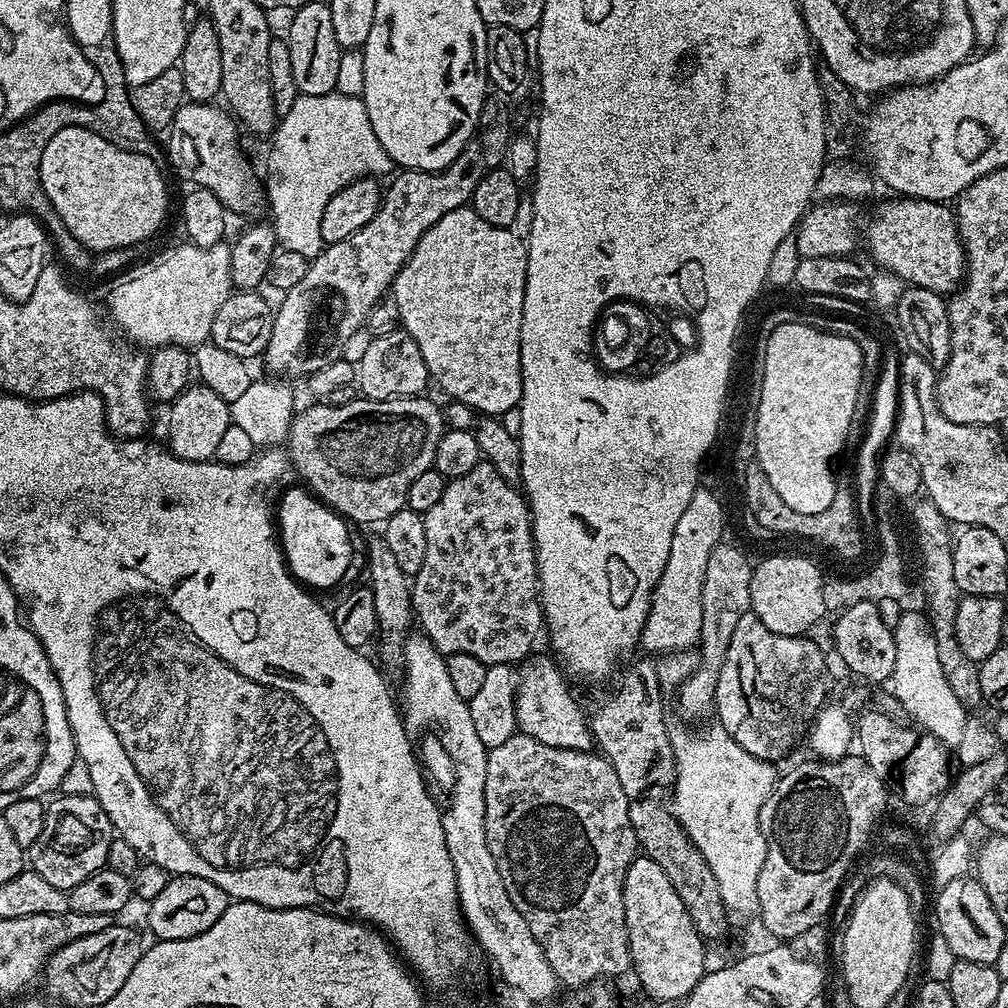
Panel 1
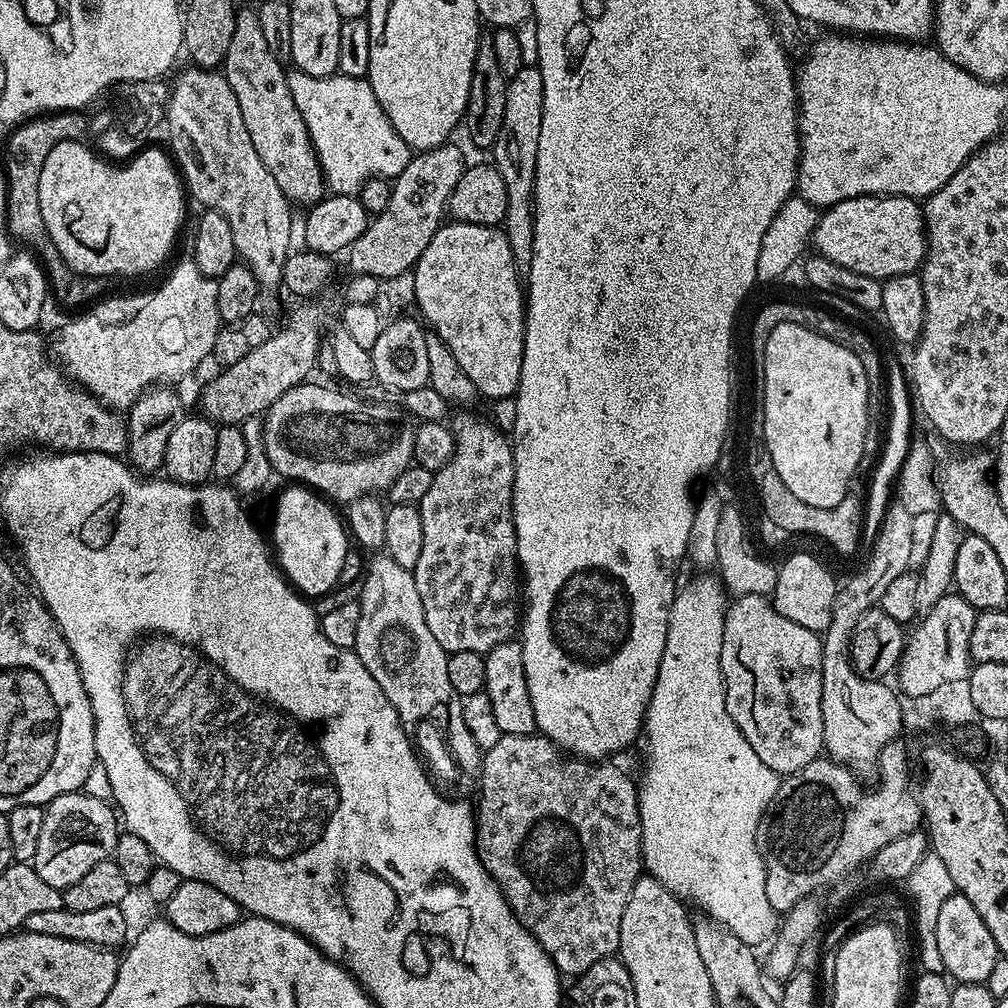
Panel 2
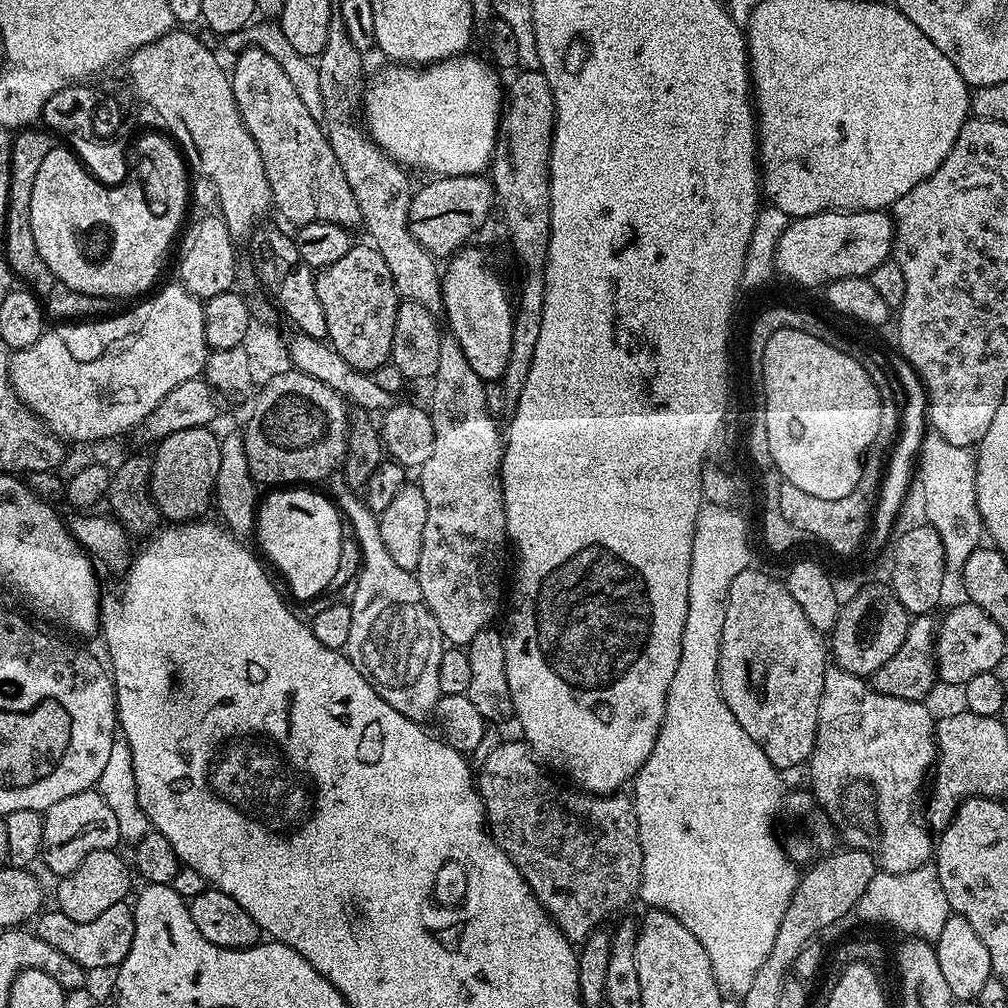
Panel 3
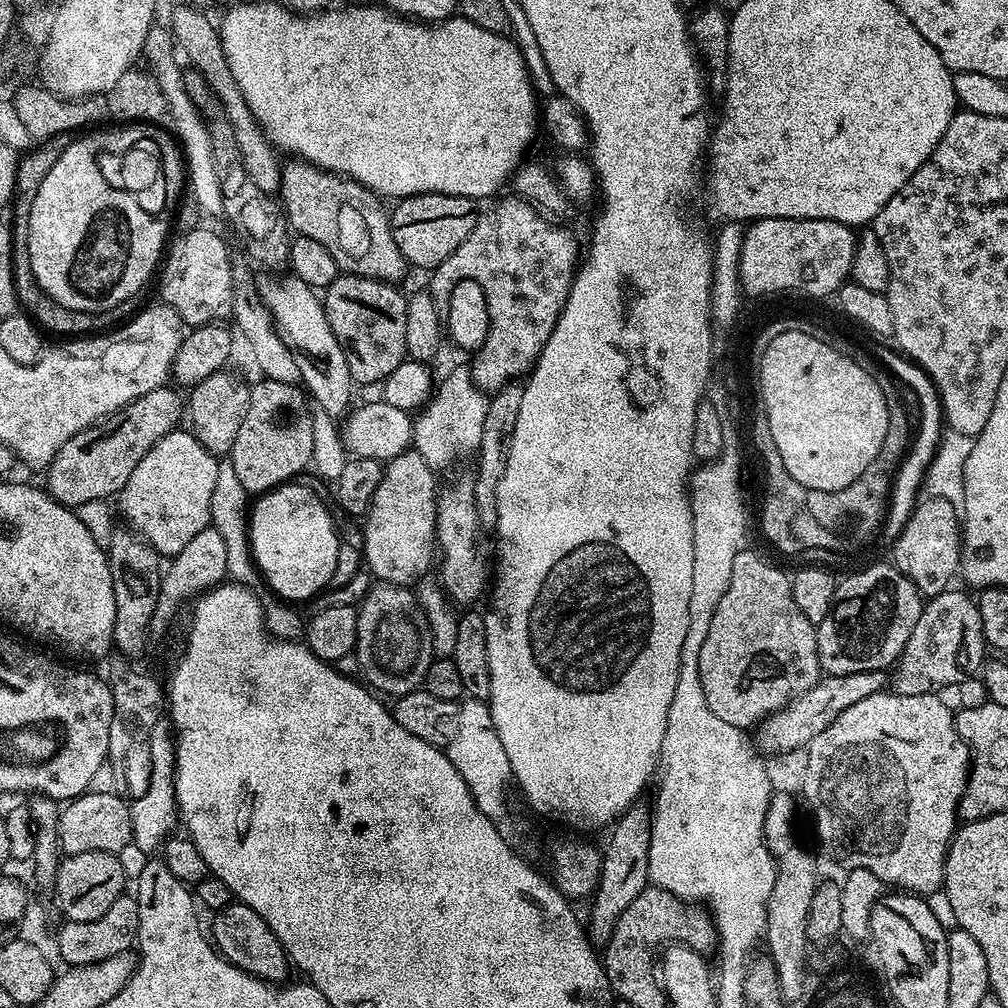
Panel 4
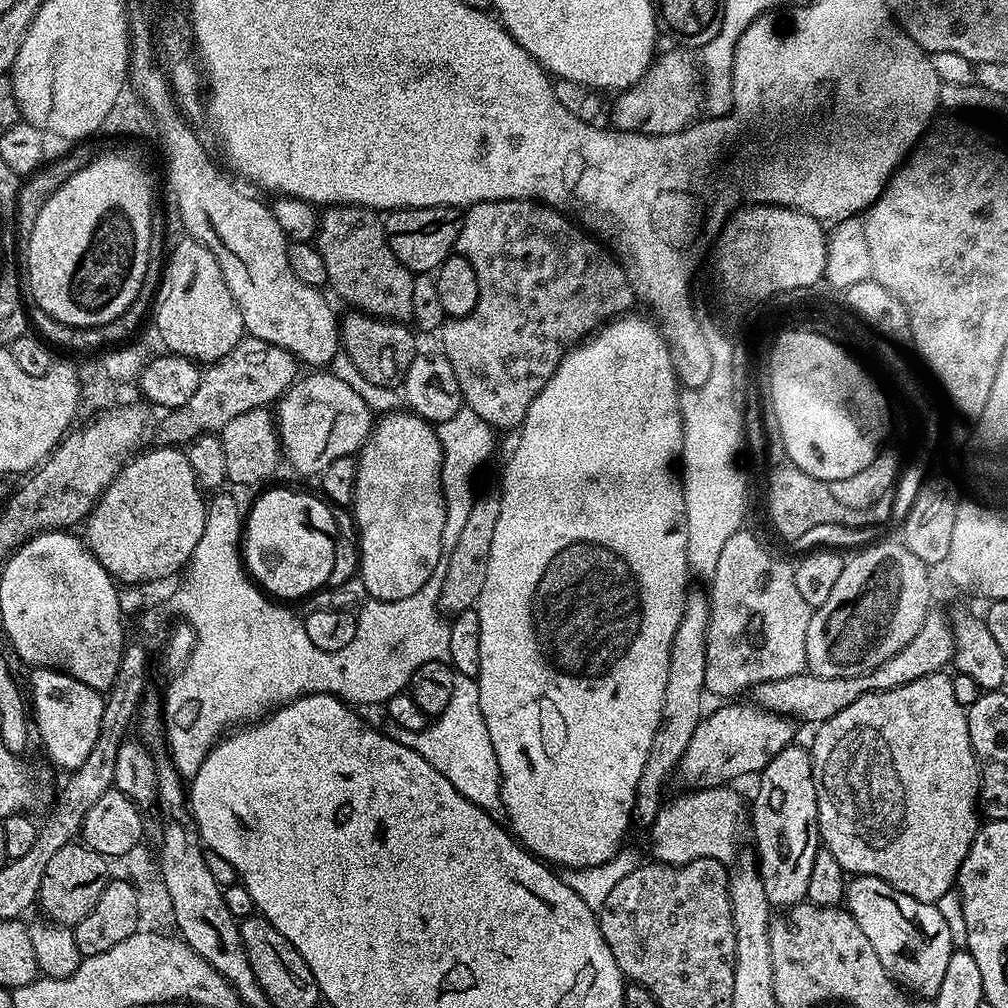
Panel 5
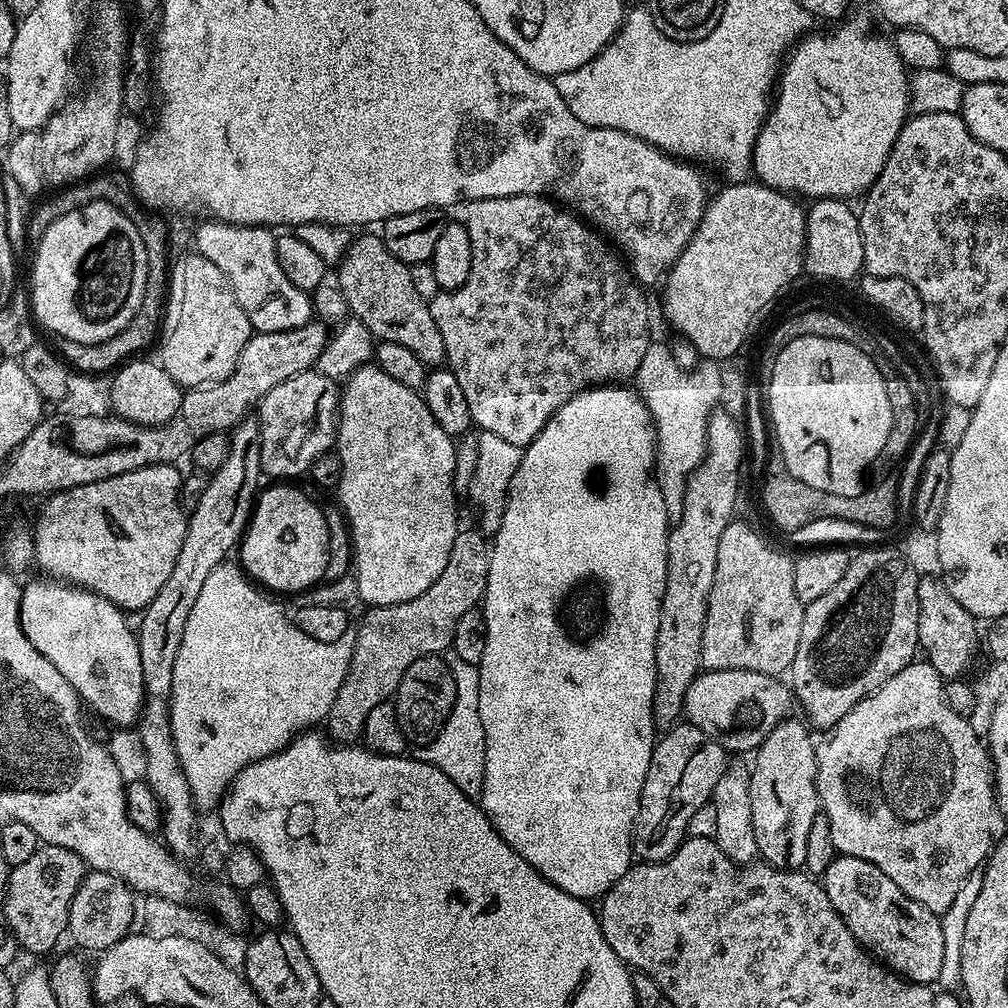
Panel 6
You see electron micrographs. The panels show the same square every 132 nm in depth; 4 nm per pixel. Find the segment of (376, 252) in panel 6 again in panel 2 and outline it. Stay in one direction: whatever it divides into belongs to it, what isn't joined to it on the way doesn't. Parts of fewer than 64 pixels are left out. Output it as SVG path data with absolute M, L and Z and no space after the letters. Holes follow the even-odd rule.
M241 7L234 22L234 35L230 38L230 50L222 65L222 75L230 82L234 98L238 98L238 110L242 110L242 122L250 133L250 142L258 150L258 158L274 174L278 190L293 205L311 206L324 199L326 185L324 172L316 157L314 146L298 106L294 106L294 94L290 94L288 72L285 65L266 46L262 26L258 23L255 11Z

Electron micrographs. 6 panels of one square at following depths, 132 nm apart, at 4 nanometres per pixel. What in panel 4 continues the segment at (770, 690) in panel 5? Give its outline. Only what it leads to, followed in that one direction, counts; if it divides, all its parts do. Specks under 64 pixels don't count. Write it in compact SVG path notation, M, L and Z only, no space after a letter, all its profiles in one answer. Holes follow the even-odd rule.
M940 592L925 603L910 639L891 669L891 691L898 696L926 696L940 690L936 688L951 689L981 671L986 660L984 652L986 641L976 600L964 592Z

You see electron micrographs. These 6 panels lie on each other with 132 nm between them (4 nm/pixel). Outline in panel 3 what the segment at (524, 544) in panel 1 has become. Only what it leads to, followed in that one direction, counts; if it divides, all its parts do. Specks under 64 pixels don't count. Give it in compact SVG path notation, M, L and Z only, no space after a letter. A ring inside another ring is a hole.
M450 334L441 335L440 353L438 354L438 370L432 375L430 381L432 387L432 404L430 403L430 415L434 426L434 450L430 450L430 458L418 469L418 483L422 490L422 498L426 498L426 530L422 530L422 554L418 558L418 566L414 573L418 586L422 590L422 598L434 614L434 622L442 630L445 641L452 646L466 646L484 628L493 623L492 619L500 612L500 599L505 599L506 584L504 588L504 571L510 568L510 541L508 538L508 527L506 526L506 506L504 505L504 487L500 481L500 467L504 461L505 437L502 428L496 425L497 417L488 408L485 381L470 370L470 362L466 362L466 354L458 346L458 342Z

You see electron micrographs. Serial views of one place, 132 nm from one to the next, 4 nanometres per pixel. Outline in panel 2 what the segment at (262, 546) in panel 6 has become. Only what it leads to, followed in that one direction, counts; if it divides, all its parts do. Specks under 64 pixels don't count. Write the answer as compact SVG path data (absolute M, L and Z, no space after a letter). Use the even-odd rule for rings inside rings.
M288 486L276 500L270 540L283 575L308 598L331 592L340 584L342 566L350 547L345 521L341 517L339 520L331 507L335 508L323 495L307 486Z

